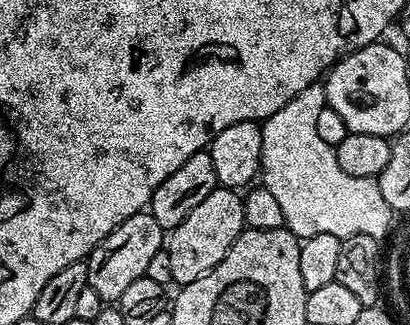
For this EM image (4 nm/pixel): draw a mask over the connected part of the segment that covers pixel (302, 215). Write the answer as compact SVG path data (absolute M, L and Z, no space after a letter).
M317 82L306 86L302 94L294 94L282 110L263 121L262 187L274 194L282 209L284 227L301 241L314 234L334 234L338 237L370 234L383 241L392 228L394 213L382 198L379 179L354 178L338 166L335 147L322 142L318 134L318 114L326 107L324 85Z

